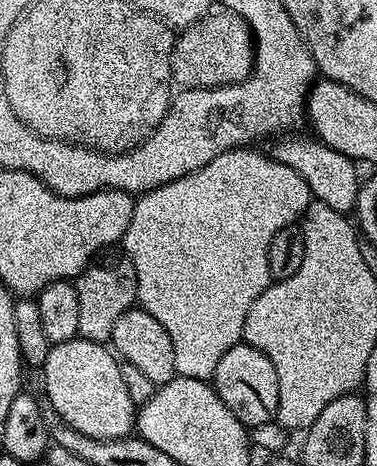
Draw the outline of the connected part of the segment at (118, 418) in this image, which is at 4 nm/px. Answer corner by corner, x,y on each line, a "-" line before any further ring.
79,337
65,343
51,344
42,374
44,391
48,394
47,406
54,408
65,423
78,429
78,433
86,433
86,437
95,439
122,439
133,434
138,408
130,401
130,393
126,393
126,381
122,381
117,356
105,344

